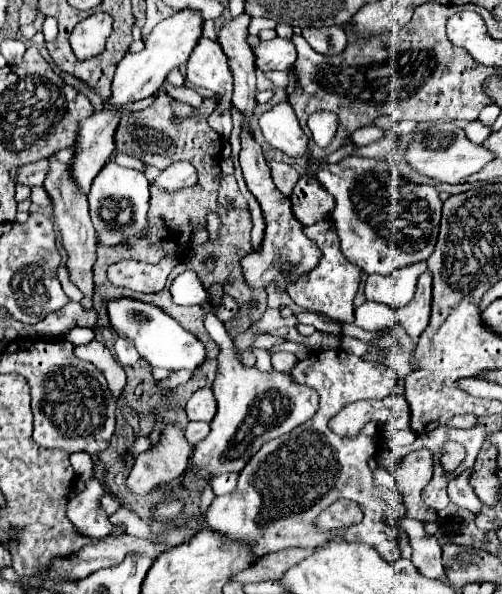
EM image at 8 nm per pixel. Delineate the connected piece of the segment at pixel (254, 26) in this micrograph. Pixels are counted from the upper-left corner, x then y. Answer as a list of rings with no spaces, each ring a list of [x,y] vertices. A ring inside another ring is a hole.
[[[255,17],[255,19],[251,19],[251,25],[249,25],[249,35],[257,35],[261,29],[275,29],[275,27],[277,27],[277,21],[263,19],[263,17]]]

